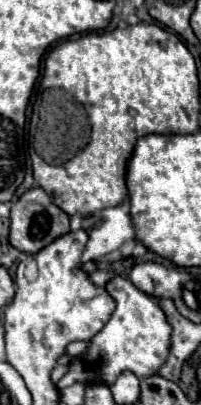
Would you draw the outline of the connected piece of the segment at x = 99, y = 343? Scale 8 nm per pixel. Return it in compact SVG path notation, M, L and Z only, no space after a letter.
M113 276L105 290L111 294L111 298L117 302L117 308L111 316L111 320L103 326L101 332L97 332L89 340L89 348L85 354L71 358L67 374L59 380L59 388L67 388L75 382L81 384L105 384L111 386L115 378L129 370L139 378L153 376L163 362L169 356L169 336L171 336L171 326L165 320L165 314L159 306L155 306L153 298L141 292L133 282Z

